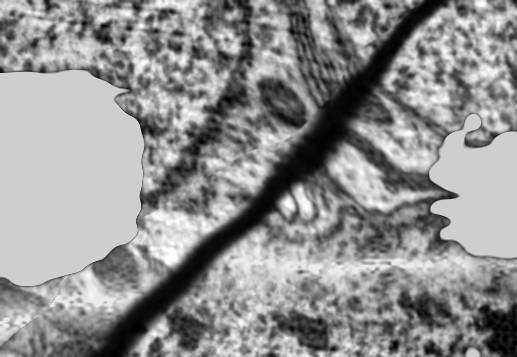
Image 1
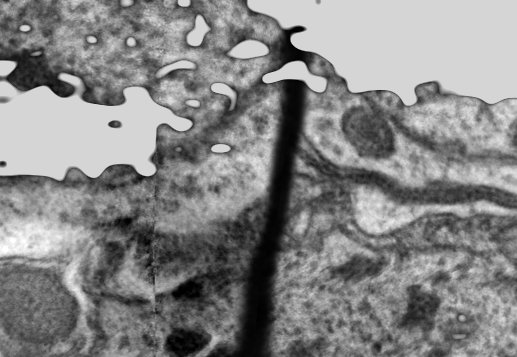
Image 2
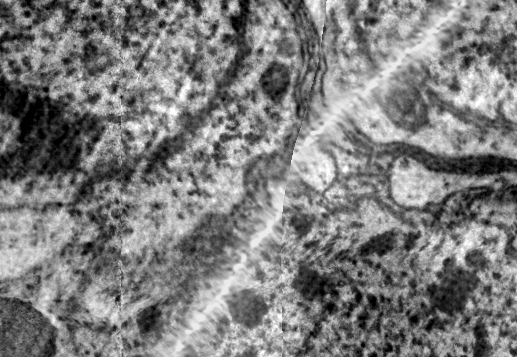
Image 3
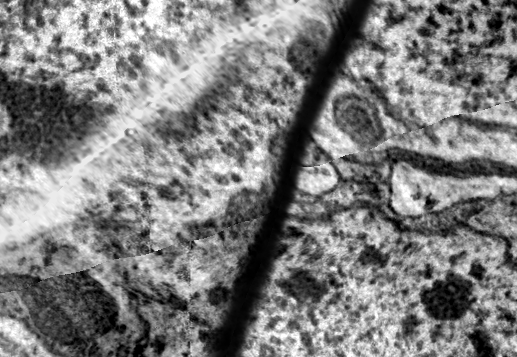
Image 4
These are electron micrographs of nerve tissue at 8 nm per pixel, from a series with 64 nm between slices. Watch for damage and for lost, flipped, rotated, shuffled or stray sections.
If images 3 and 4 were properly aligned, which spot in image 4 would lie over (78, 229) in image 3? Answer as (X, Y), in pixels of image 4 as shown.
(93, 204)

